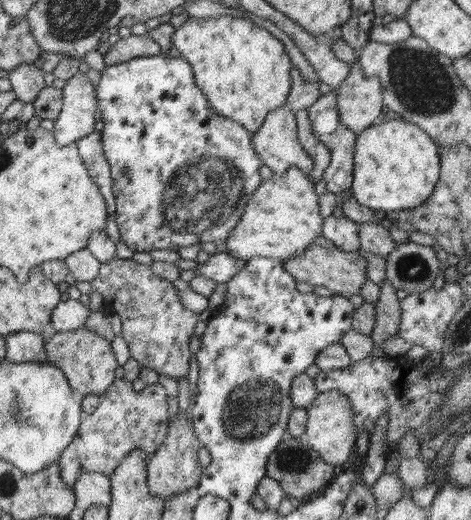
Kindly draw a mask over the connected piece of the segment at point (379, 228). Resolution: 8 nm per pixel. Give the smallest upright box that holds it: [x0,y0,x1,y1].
[357,222,397,260]

